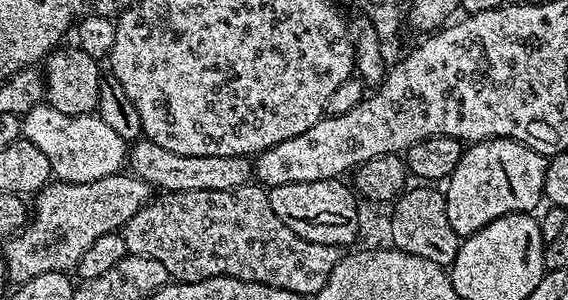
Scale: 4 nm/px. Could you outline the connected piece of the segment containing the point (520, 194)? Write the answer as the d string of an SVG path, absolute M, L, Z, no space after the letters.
M483 139L474 142L472 145L466 146L461 153L461 160L459 165L455 165L455 169L450 173L447 182L443 187L443 194L445 196L445 204L447 205L447 221L451 223L451 229L455 229L455 233L462 237L476 233L477 230L481 230L482 227L493 221L495 218L499 218L505 214L515 214L517 212L532 212L533 206L537 202L542 202L545 194L545 165L547 159L542 155L540 151L533 151L529 147L524 147L522 143L517 143L513 139Z

